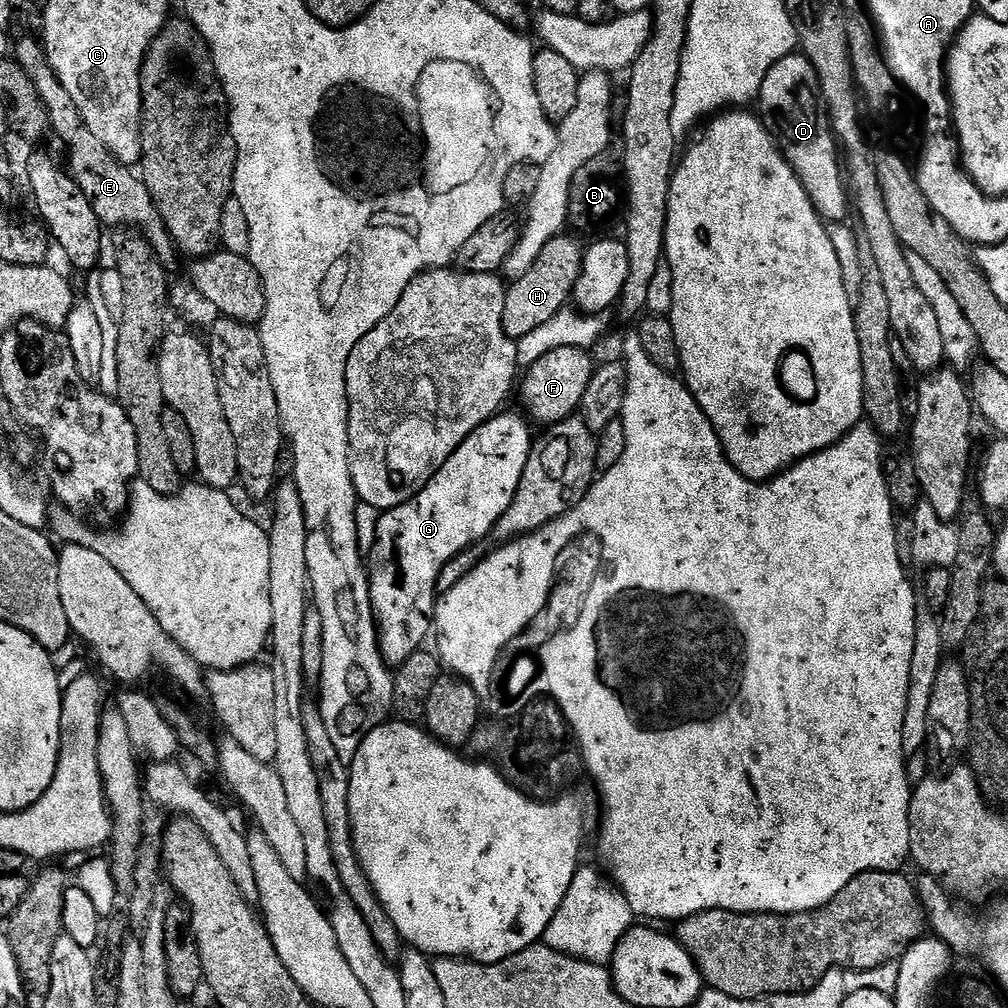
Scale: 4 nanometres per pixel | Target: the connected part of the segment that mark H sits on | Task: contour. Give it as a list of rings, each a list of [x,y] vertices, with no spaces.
[[[561,234],[546,242],[542,254],[538,254],[538,262],[530,266],[522,278],[511,281],[504,293],[504,309],[502,310],[502,326],[512,340],[518,341],[533,333],[538,326],[545,325],[573,299],[578,274],[582,270],[585,245],[575,240],[575,235]]]

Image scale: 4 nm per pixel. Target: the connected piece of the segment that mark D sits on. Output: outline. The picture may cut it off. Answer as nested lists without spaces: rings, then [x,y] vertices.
[[[793,54],[782,58],[770,74],[766,74],[766,82],[762,82],[758,115],[776,147],[802,182],[821,220],[828,224],[843,224],[849,219],[848,210],[850,214],[850,188],[846,183],[842,152],[832,130],[832,121],[822,107],[819,86],[818,74],[807,56]]]

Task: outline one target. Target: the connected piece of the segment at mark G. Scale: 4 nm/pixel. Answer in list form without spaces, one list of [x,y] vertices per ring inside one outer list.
[[[501,411],[473,430],[413,500],[397,508],[389,508],[381,515],[376,541],[370,553],[368,585],[372,612],[378,625],[380,653],[389,665],[404,664],[406,658],[421,651],[423,644],[420,643],[433,631],[433,609],[438,597],[436,583],[438,574],[442,574],[442,566],[446,566],[446,562],[450,562],[460,552],[479,545],[483,536],[484,539],[491,537],[492,527],[498,518],[502,518],[502,514],[506,514],[510,502],[514,502],[518,482],[532,453],[534,435],[528,429],[529,421],[523,415],[515,416],[508,411]]]

